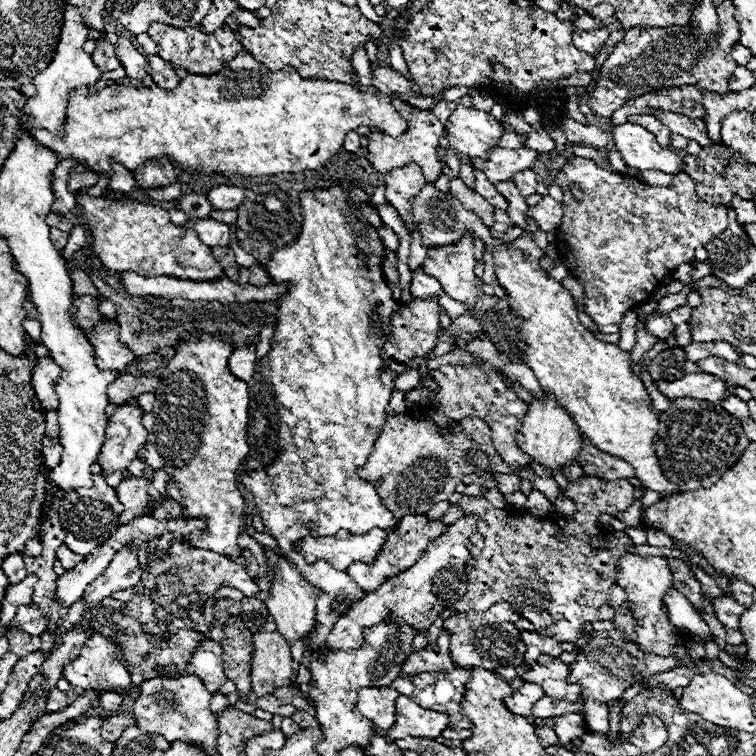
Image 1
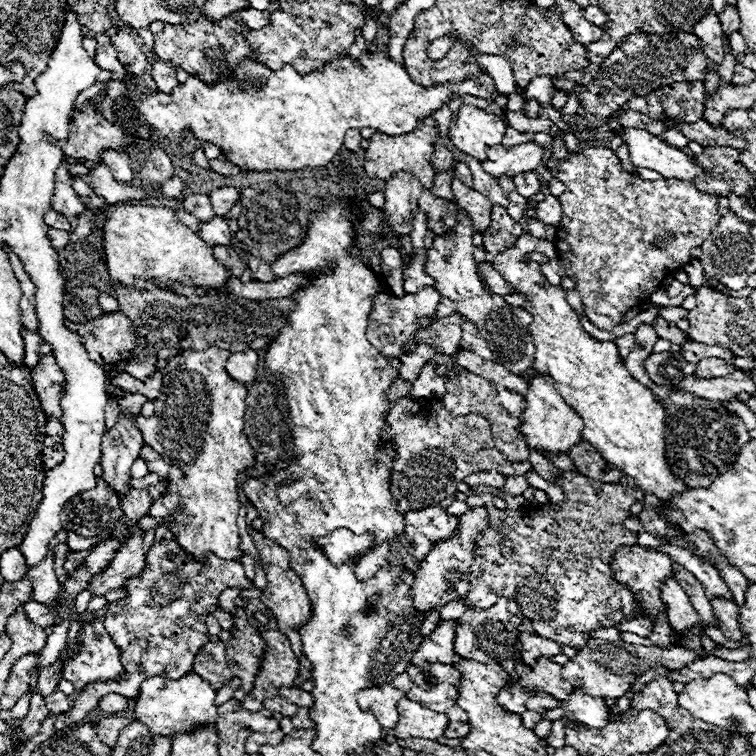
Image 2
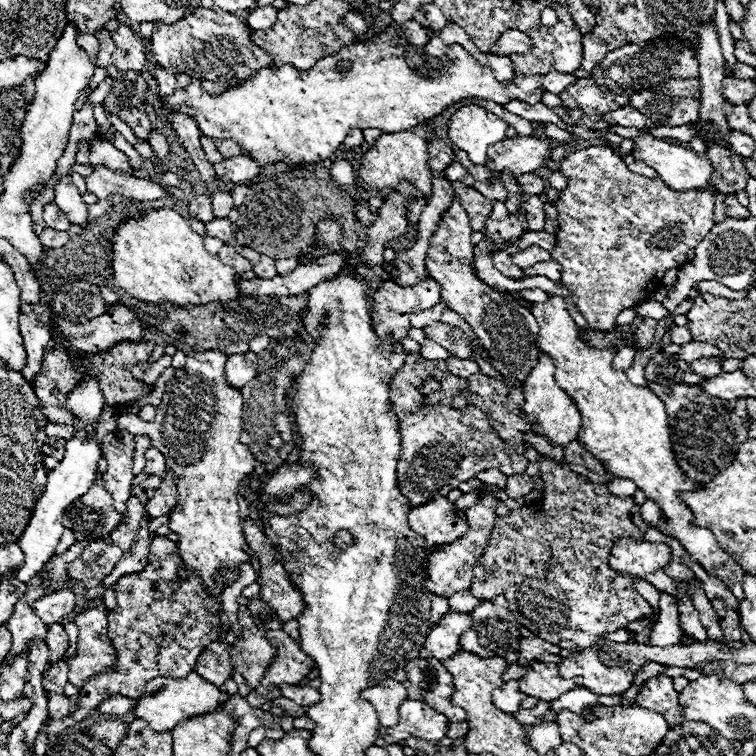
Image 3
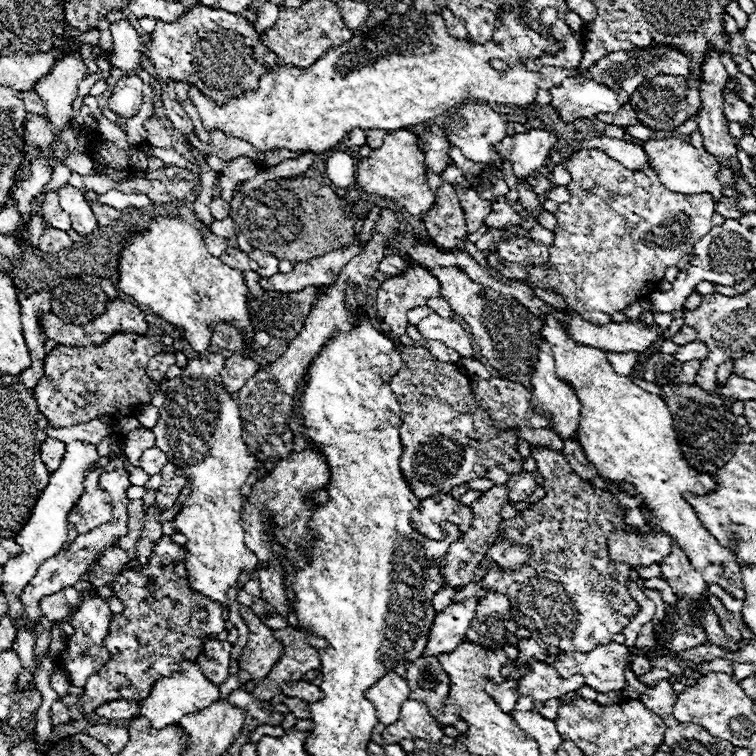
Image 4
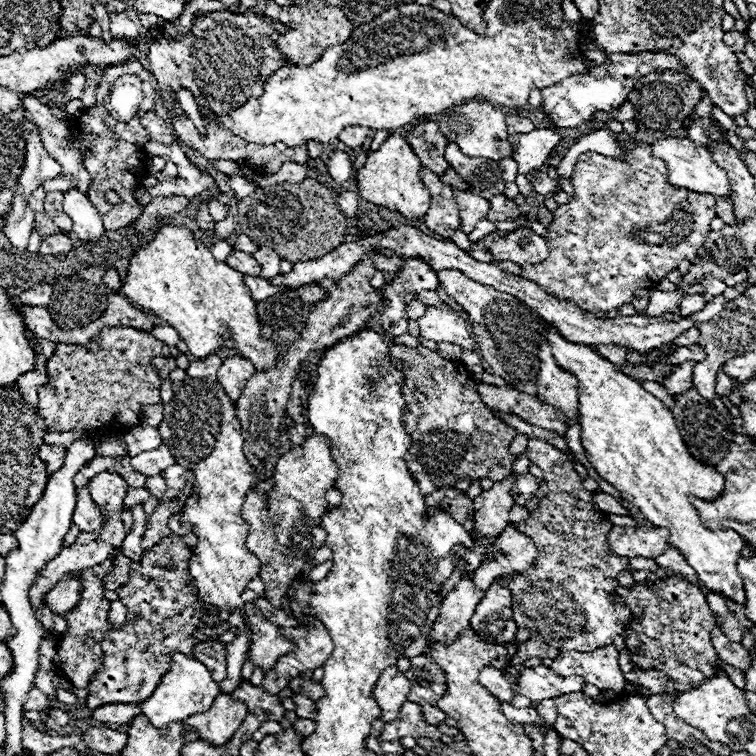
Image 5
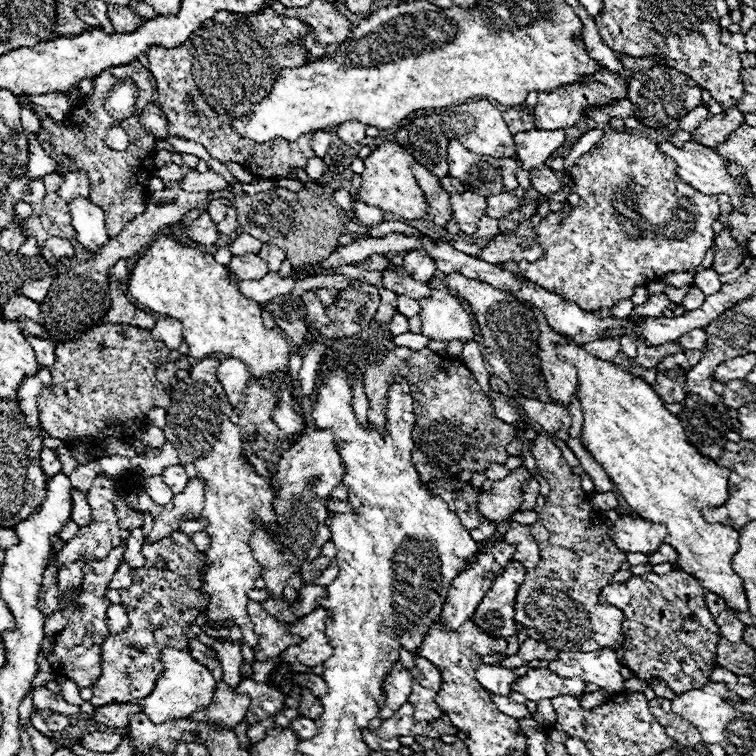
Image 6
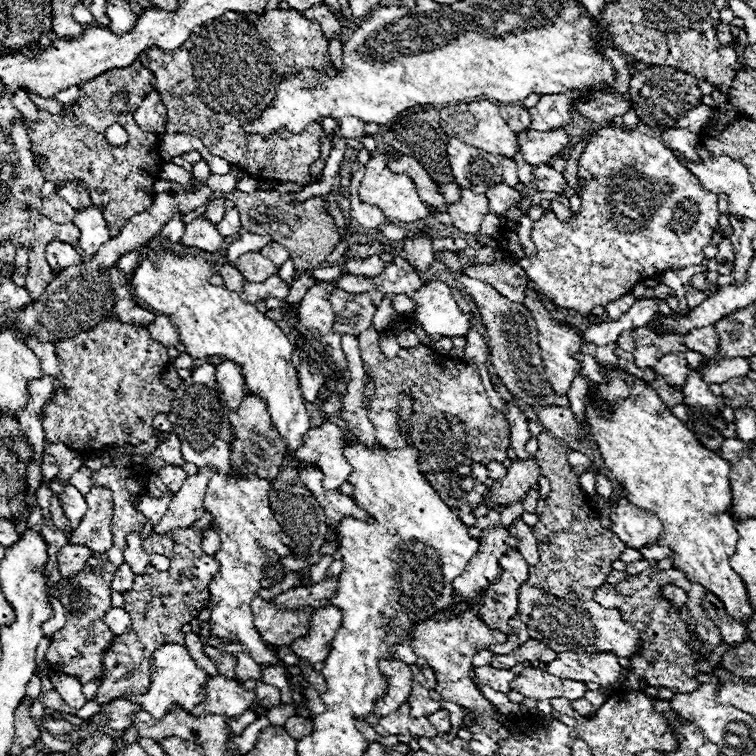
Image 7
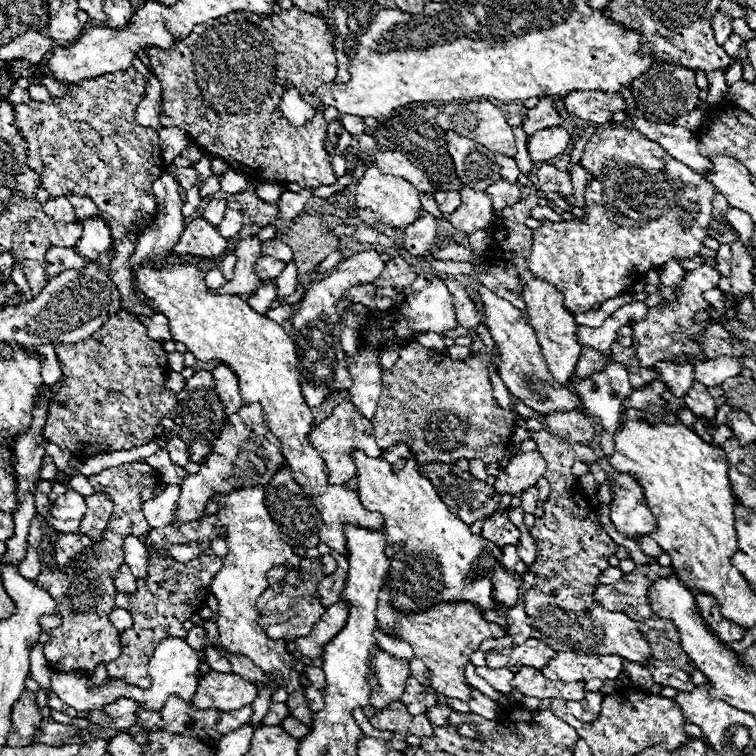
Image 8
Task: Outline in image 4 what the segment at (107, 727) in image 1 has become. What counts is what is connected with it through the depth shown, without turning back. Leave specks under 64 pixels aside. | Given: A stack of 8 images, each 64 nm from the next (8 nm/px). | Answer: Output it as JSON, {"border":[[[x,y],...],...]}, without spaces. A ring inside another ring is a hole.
{"border":[[[96,724],[96,726],[90,726],[86,730],[86,734],[96,738],[98,742],[102,742],[108,748],[108,752],[112,752],[112,754],[118,754],[126,746],[126,742],[128,742],[128,730],[122,728],[122,726]]]}

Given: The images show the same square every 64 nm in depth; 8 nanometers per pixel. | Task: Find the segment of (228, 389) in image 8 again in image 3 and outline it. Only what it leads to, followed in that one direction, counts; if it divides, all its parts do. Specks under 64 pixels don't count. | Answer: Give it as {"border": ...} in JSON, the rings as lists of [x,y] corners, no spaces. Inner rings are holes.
{"border":[[[246,352],[246,354],[232,354],[226,360],[226,382],[232,388],[242,388],[244,384],[248,384],[254,376],[258,374],[258,358],[254,352]]]}

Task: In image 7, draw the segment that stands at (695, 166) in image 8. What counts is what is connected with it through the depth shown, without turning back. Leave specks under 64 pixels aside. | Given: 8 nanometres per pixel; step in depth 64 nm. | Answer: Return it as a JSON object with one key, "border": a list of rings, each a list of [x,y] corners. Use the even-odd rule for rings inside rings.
{"border":[[[668,128],[660,134],[660,142],[664,142],[666,148],[680,154],[684,160],[700,162],[700,156],[696,152],[696,146],[700,144],[698,134],[692,134],[686,128]]]}

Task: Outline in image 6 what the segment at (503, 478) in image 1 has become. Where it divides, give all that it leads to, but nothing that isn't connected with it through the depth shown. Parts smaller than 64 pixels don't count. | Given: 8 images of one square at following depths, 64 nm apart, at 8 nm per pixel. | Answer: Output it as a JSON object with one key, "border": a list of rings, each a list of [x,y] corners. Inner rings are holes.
{"border":[[[528,480],[528,486],[524,486],[524,502],[520,506],[520,510],[534,510],[536,506],[536,498],[540,496],[540,486],[536,480]]]}

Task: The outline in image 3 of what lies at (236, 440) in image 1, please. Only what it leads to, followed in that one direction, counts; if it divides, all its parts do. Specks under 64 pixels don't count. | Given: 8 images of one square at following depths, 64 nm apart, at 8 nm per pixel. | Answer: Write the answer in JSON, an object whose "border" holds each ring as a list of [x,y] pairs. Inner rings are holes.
{"border":[[[218,350],[188,354],[186,366],[178,368],[166,384],[162,404],[156,406],[154,422],[144,422],[134,414],[120,414],[118,418],[120,430],[148,436],[180,478],[176,480],[178,504],[170,514],[168,526],[180,536],[178,548],[186,568],[202,578],[208,594],[216,588],[214,574],[218,570],[252,562],[240,526],[238,488],[254,470],[256,460],[248,446],[240,442],[242,398],[240,390],[228,386],[224,380],[226,358]]]}

